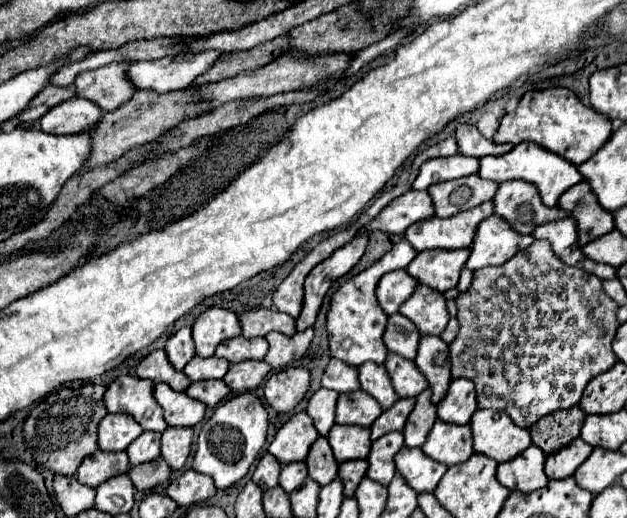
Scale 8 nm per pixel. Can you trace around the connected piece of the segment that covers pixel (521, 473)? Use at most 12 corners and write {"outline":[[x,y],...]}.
{"outline":[[529,446],[497,466],[509,490],[535,492],[549,482],[543,450]]}

